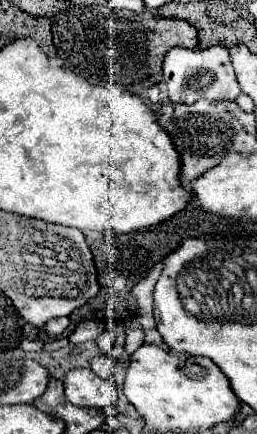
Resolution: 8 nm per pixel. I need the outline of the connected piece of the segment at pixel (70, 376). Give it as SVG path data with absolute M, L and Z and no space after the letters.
M90 368L70 370L64 378L66 398L76 406L88 408L106 408L116 405L117 385L114 378L100 378Z

